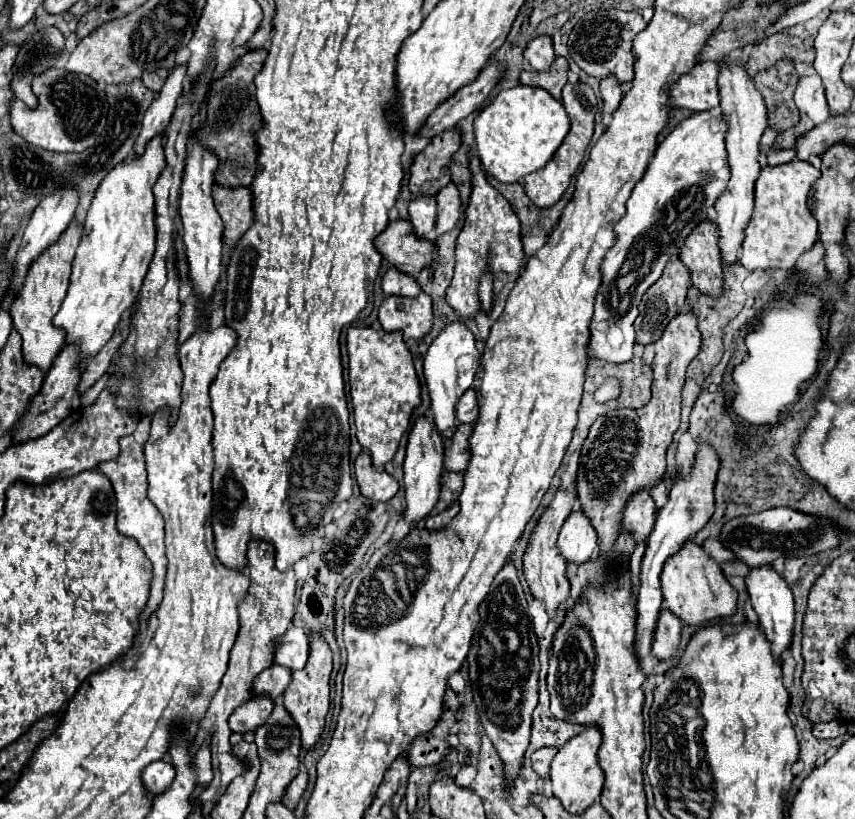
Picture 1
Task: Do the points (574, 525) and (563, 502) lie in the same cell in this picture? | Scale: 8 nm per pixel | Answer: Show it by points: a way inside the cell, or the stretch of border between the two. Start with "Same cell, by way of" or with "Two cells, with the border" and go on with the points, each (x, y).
Two cells, with the border (567, 563), (565, 559), (562, 559), (556, 543), (562, 525), (572, 511)

